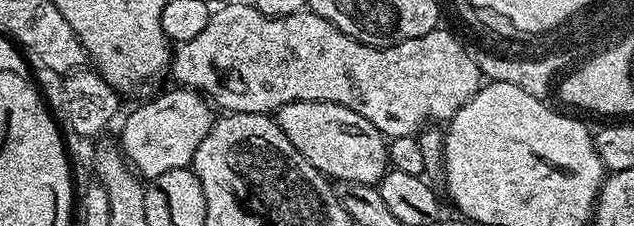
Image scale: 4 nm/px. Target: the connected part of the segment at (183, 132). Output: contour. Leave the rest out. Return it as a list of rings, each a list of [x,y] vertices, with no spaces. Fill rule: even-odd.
[[[174,86],[171,92],[164,92],[139,103],[142,105],[122,124],[120,151],[130,168],[142,178],[159,176],[167,170],[190,168],[196,146],[204,142],[216,119],[215,109],[201,92],[185,86]]]

